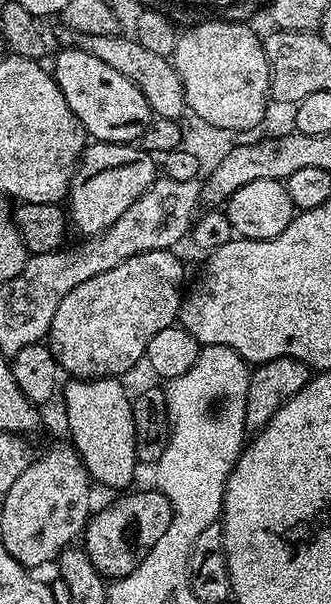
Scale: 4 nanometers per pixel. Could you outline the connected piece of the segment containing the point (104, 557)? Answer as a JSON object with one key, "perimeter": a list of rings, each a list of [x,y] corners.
{"perimeter":[[[149,487],[142,493],[126,492],[118,501],[110,503],[106,509],[101,509],[92,514],[85,522],[83,530],[83,548],[85,554],[95,563],[101,576],[106,579],[116,579],[125,577],[159,543],[160,537],[167,532],[167,527],[171,527],[173,518],[173,508],[167,499],[155,487]]]}

